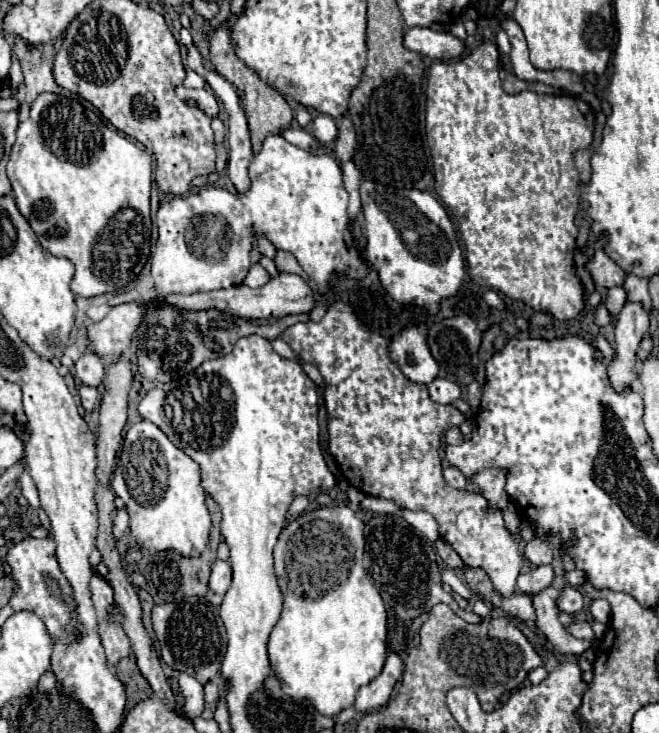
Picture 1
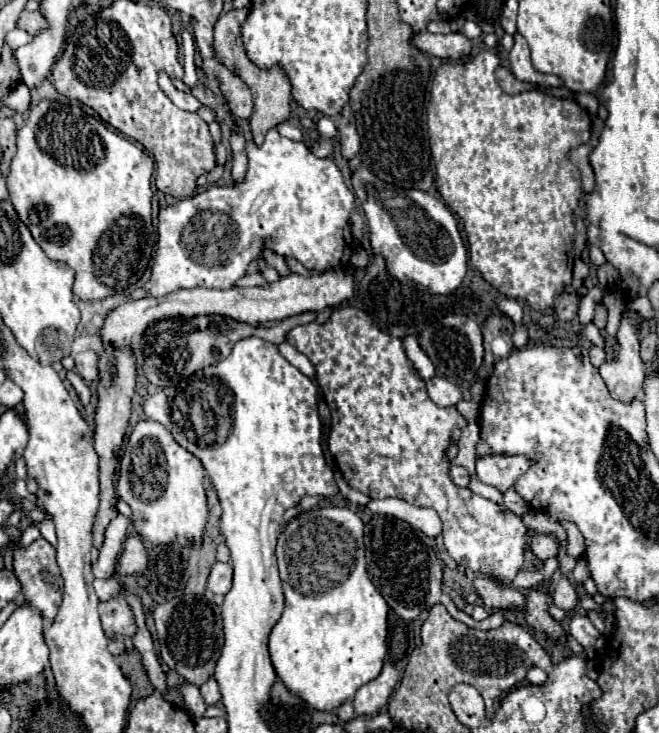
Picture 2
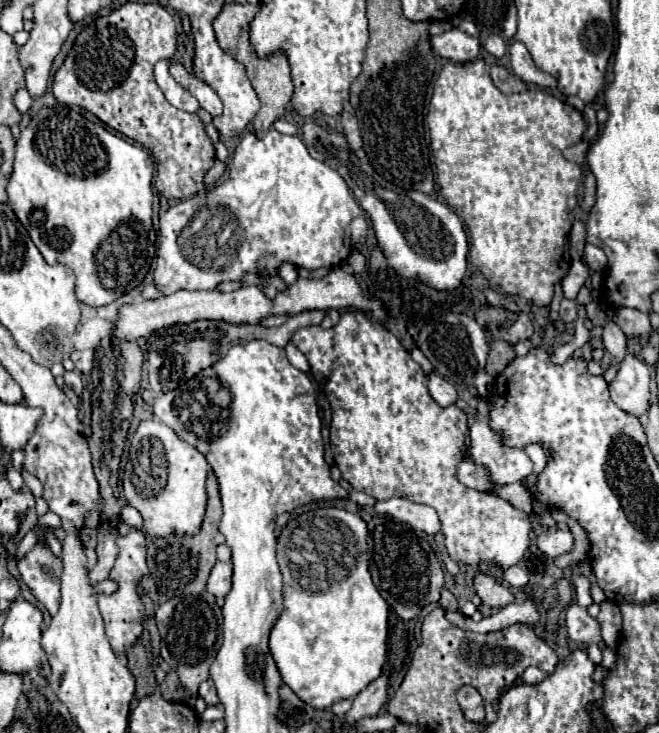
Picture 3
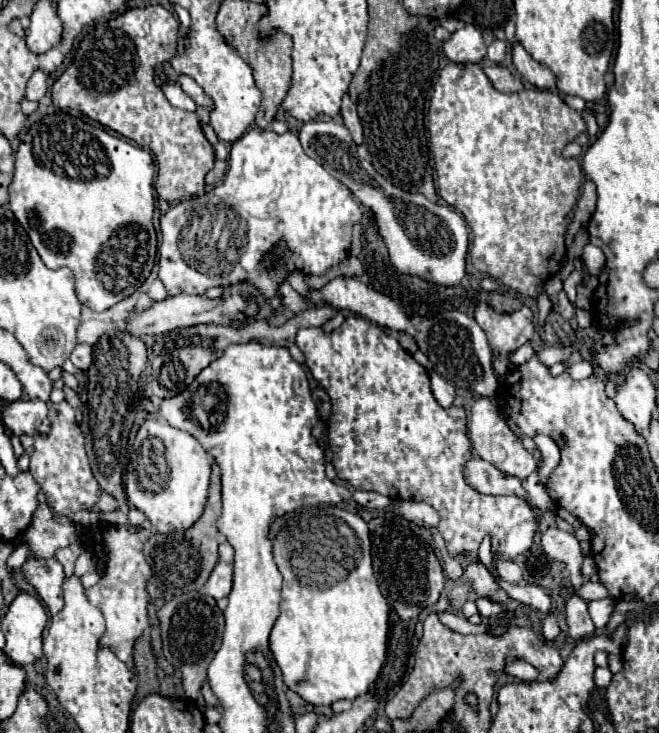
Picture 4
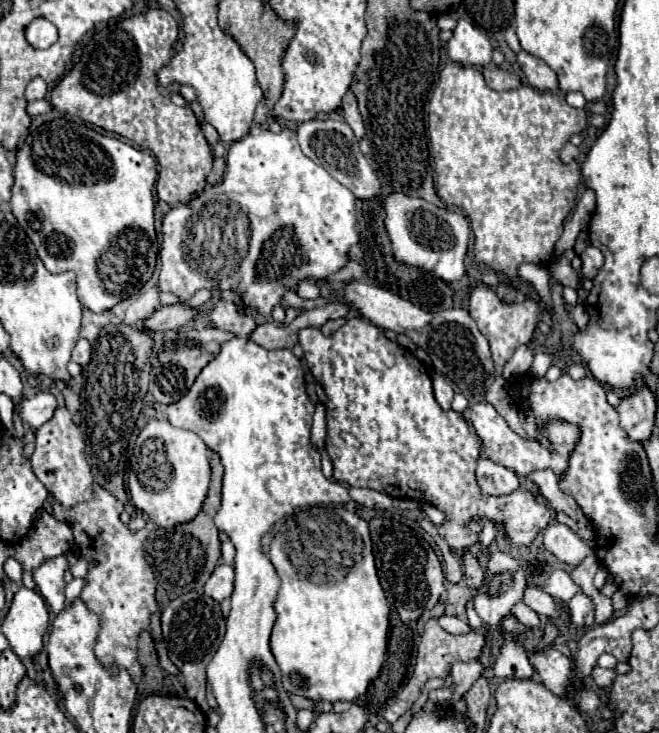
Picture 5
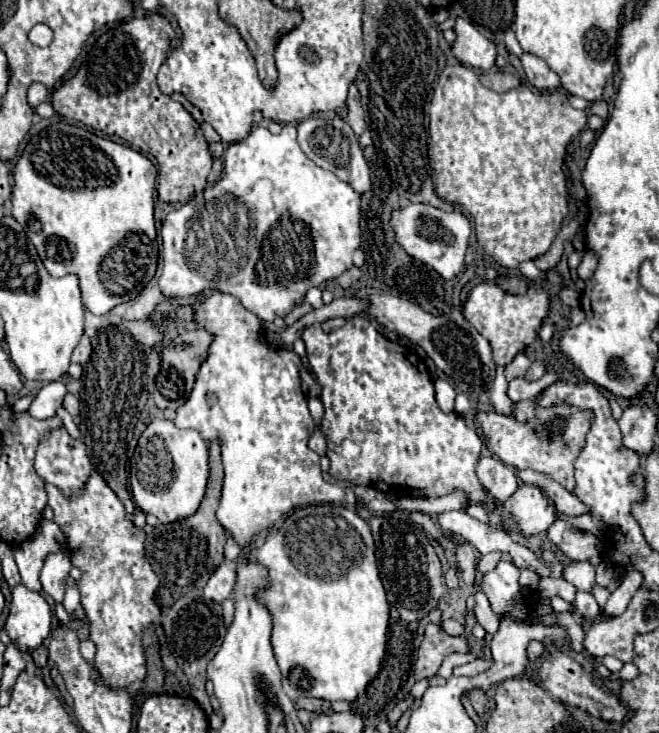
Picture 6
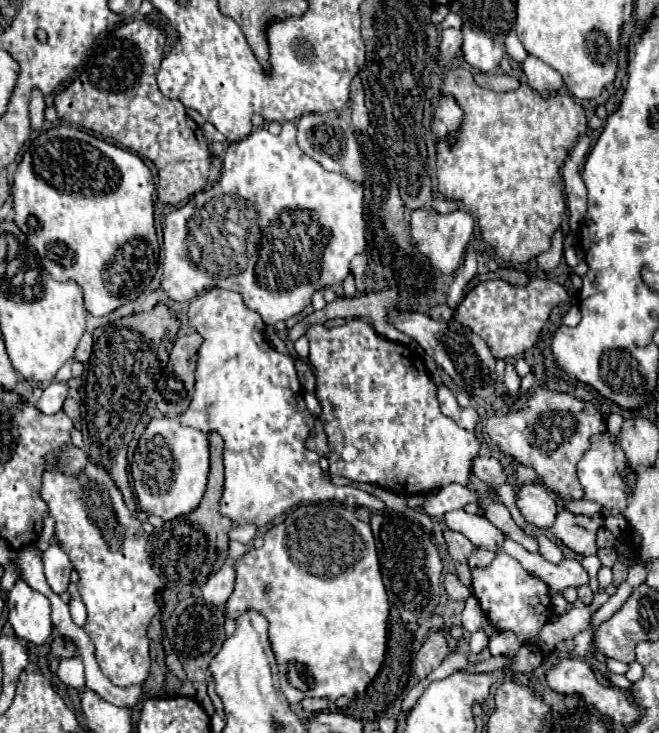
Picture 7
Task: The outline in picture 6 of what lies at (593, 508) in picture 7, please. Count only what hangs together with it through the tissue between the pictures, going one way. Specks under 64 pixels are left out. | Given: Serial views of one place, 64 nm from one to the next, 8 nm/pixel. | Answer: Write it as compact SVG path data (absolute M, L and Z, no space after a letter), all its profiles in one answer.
M518 474L518 478L524 484L534 484L538 488L542 488L546 492L546 496L554 502L554 506L556 506L556 510L560 514L566 514L566 516L582 516L582 514L592 512L592 508L588 504L580 502L574 494L570 494L568 490L564 490L550 476L544 476L544 474Z

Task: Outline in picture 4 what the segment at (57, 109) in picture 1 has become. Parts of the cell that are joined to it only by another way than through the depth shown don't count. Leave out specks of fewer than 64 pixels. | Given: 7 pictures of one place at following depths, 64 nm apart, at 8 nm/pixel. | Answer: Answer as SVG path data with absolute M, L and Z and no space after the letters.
M70 114L46 116L20 138L16 172L10 184L10 208L20 226L28 232L42 262L52 270L70 268L76 278L78 300L96 312L104 312L134 294L154 268L154 176L154 158L144 148L120 140L86 120L72 118Z

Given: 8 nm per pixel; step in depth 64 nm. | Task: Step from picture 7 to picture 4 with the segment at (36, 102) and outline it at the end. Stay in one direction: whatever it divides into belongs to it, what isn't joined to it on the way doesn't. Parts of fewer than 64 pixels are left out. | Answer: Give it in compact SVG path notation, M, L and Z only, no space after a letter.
M36 70L32 74L32 78L28 80L28 86L26 86L26 98L28 100L44 100L48 92L48 76L44 76L44 72Z

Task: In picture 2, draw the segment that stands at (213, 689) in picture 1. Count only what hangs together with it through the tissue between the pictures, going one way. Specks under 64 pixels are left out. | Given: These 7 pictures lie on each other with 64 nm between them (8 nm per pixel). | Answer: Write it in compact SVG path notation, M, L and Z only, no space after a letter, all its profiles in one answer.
M210 678L208 682L204 682L204 684L200 686L200 692L202 692L202 696L204 696L204 700L206 700L208 706L218 704L218 700L220 700L220 692L218 692L218 684L216 684L214 678Z

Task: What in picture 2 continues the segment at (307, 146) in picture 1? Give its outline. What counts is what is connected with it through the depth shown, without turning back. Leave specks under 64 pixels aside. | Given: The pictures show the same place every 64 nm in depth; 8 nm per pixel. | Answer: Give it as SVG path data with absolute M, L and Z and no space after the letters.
M282 122L282 124L278 124L276 128L278 128L278 132L280 132L282 136L286 136L286 138L292 138L292 140L300 140L300 138L302 138L300 128L296 128L296 126L288 124L288 122Z

